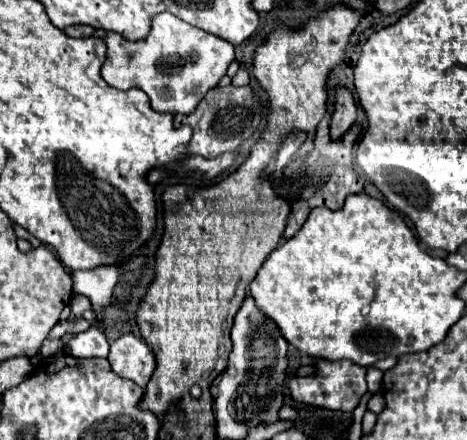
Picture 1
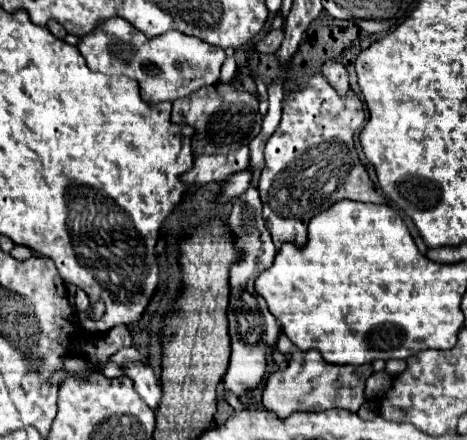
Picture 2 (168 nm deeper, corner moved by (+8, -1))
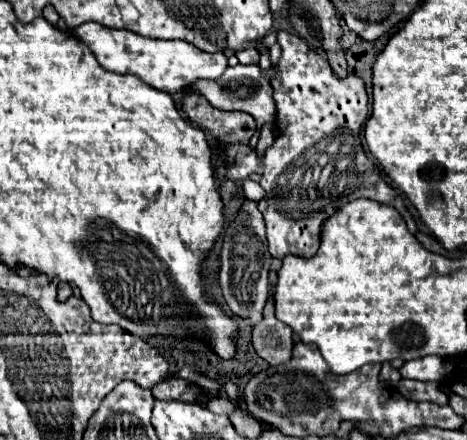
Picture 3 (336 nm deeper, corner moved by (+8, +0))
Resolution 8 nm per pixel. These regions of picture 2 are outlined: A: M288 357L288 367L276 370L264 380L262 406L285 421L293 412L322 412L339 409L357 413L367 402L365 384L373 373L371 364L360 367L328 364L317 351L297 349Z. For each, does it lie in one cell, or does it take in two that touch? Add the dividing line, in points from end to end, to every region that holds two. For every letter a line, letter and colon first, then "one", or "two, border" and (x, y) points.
A: one

